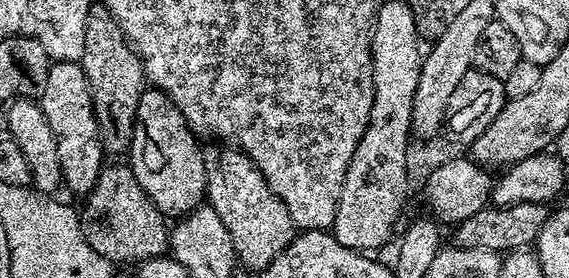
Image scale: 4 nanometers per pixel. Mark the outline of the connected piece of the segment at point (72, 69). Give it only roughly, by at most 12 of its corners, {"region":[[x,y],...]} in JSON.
{"region":[[53,61],[39,104],[64,188],[84,194],[103,138],[78,62]]}

